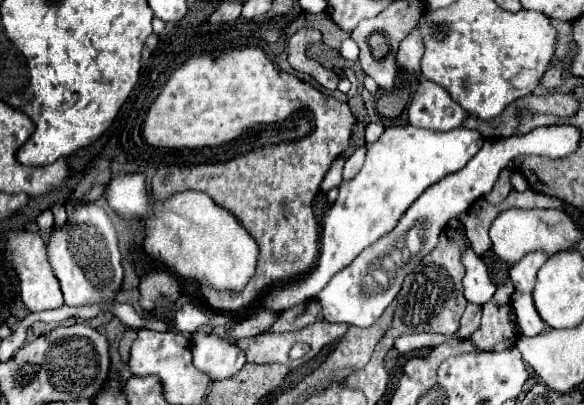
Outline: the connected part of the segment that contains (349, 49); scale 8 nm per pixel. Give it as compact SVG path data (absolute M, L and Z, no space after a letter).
M344 39L342 41L342 47L340 47L340 55L344 57L344 59L348 59L348 61L352 61L352 63L356 63L358 61L358 57L360 57L360 47L356 45L356 41L354 39Z

